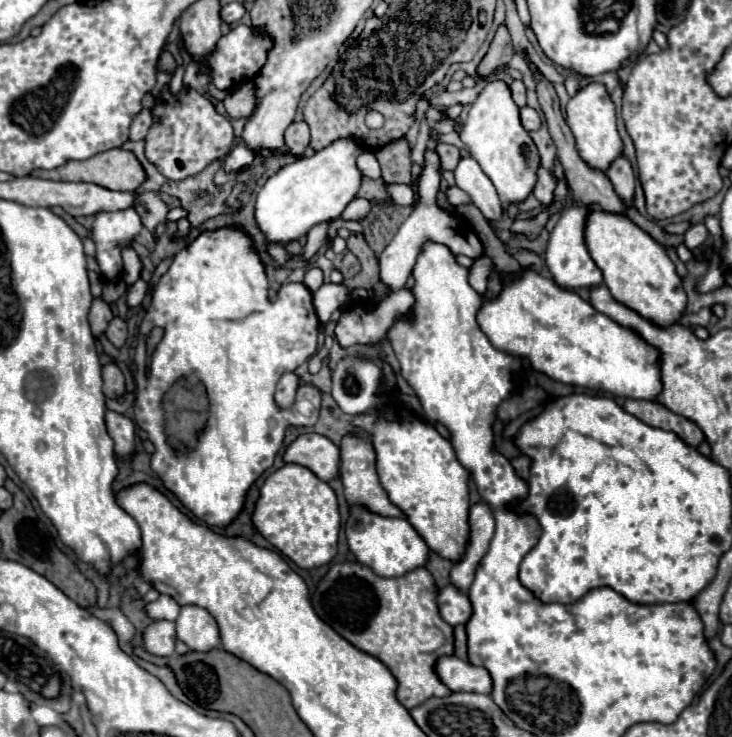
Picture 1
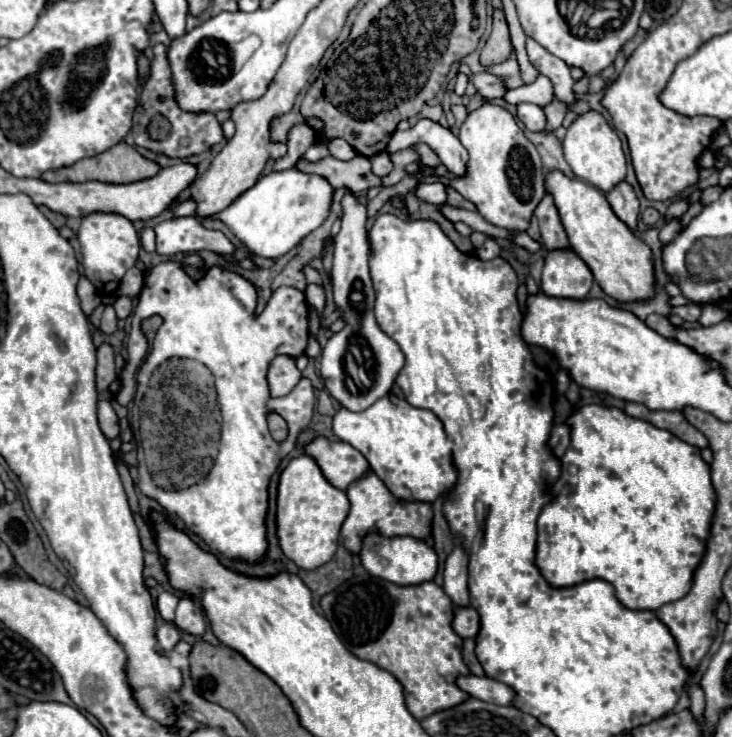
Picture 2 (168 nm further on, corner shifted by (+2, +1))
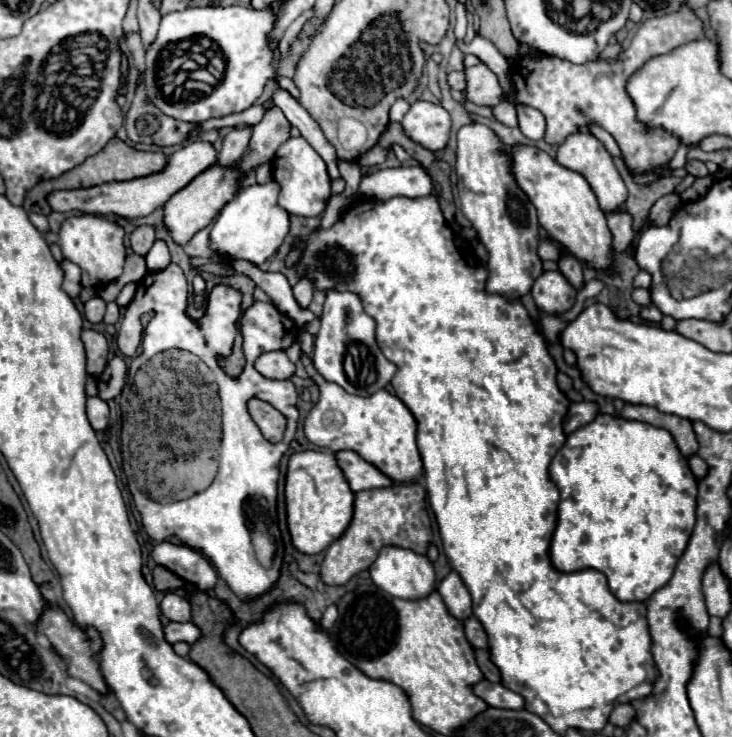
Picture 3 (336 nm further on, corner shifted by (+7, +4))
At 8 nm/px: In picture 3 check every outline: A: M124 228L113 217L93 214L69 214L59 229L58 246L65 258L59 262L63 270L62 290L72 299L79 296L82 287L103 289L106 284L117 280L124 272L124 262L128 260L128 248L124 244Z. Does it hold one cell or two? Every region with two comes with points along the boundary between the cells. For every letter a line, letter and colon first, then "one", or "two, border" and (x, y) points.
A: two, border (65, 259), (69, 259), (80, 269), (80, 284), (82, 286)

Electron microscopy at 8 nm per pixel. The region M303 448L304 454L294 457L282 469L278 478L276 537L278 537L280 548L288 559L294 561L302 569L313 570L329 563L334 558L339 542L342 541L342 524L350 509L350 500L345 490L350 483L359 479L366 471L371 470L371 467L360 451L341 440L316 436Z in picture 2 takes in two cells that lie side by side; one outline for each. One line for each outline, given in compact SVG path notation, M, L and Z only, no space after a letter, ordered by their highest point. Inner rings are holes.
M316 436L304 445L304 454L312 457L328 483L345 491L350 483L359 479L371 467L355 447L337 439Z
M305 454L282 469L277 490L276 537L284 555L306 570L329 563L342 541L341 528L350 509L346 492L328 483L316 461Z

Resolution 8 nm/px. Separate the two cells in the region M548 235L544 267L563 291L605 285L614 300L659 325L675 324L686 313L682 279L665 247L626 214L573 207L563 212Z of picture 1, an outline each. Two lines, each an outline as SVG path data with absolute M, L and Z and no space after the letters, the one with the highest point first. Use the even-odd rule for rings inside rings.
M573 207L563 212L553 230L549 233L549 242L544 254L544 267L552 275L553 282L563 291L575 291L580 288L603 285L602 271L591 260L584 242L583 225L586 225L586 213L589 207Z
M589 209L583 235L591 260L602 271L603 285L607 286L614 300L659 325L675 324L686 313L687 297L682 279L665 247L626 214Z

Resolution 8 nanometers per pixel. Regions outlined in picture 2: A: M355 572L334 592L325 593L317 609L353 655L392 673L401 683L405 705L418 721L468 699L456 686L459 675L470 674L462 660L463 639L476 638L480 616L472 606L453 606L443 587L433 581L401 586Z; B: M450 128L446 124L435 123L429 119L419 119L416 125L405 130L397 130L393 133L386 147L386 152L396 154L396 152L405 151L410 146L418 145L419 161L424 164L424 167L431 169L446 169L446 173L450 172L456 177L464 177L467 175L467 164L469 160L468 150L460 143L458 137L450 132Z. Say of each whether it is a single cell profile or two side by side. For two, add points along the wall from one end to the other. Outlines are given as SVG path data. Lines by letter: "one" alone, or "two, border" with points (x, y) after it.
A: two, border (453, 606), (451, 628), (462, 640)
B: two, border (418, 145), (422, 142), (426, 143), (437, 154), (441, 166)

